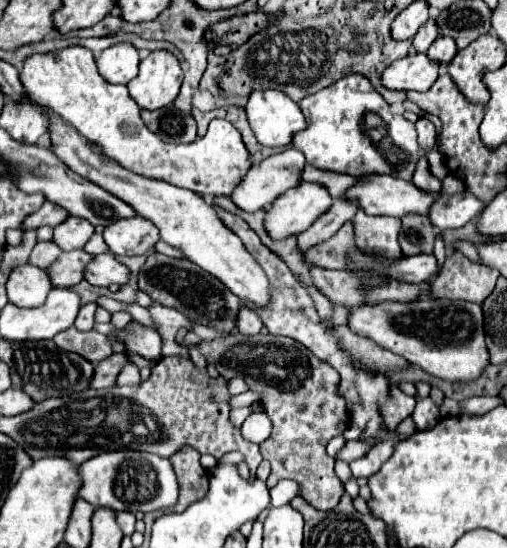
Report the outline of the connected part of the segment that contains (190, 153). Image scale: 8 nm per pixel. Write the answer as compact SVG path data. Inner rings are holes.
M67 46L55 54L31 54L25 58L19 78L31 100L49 106L51 112L67 120L67 124L81 132L89 142L97 144L111 160L141 176L159 178L211 198L231 194L251 168L251 158L241 140L241 132L227 120L213 120L207 134L191 144L165 144L151 134L139 118L139 106L129 96L127 86L103 80L89 48Z

